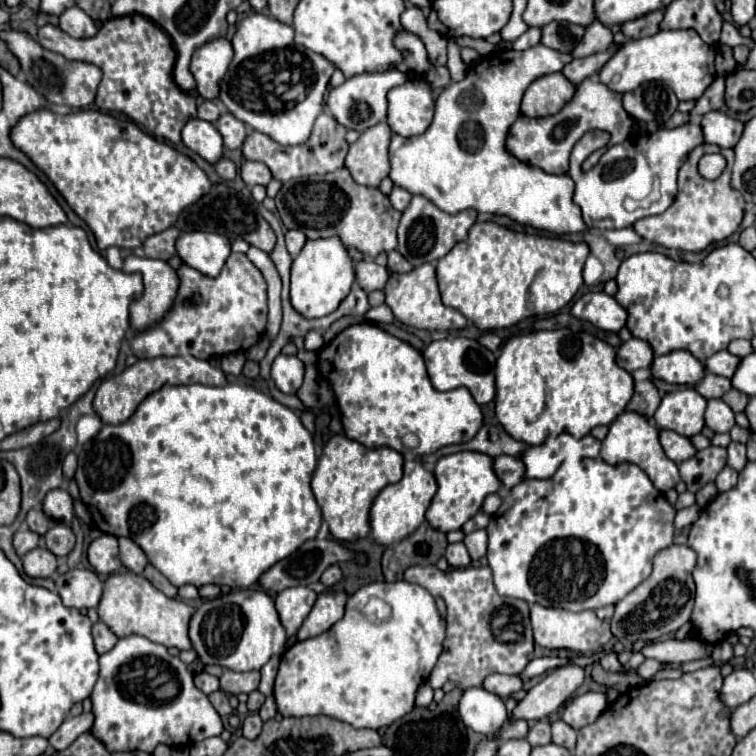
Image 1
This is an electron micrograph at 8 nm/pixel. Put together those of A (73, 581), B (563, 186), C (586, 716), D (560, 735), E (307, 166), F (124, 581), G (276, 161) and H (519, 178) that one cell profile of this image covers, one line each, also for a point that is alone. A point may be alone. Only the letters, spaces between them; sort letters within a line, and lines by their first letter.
A
B H
C
D
E G
F

